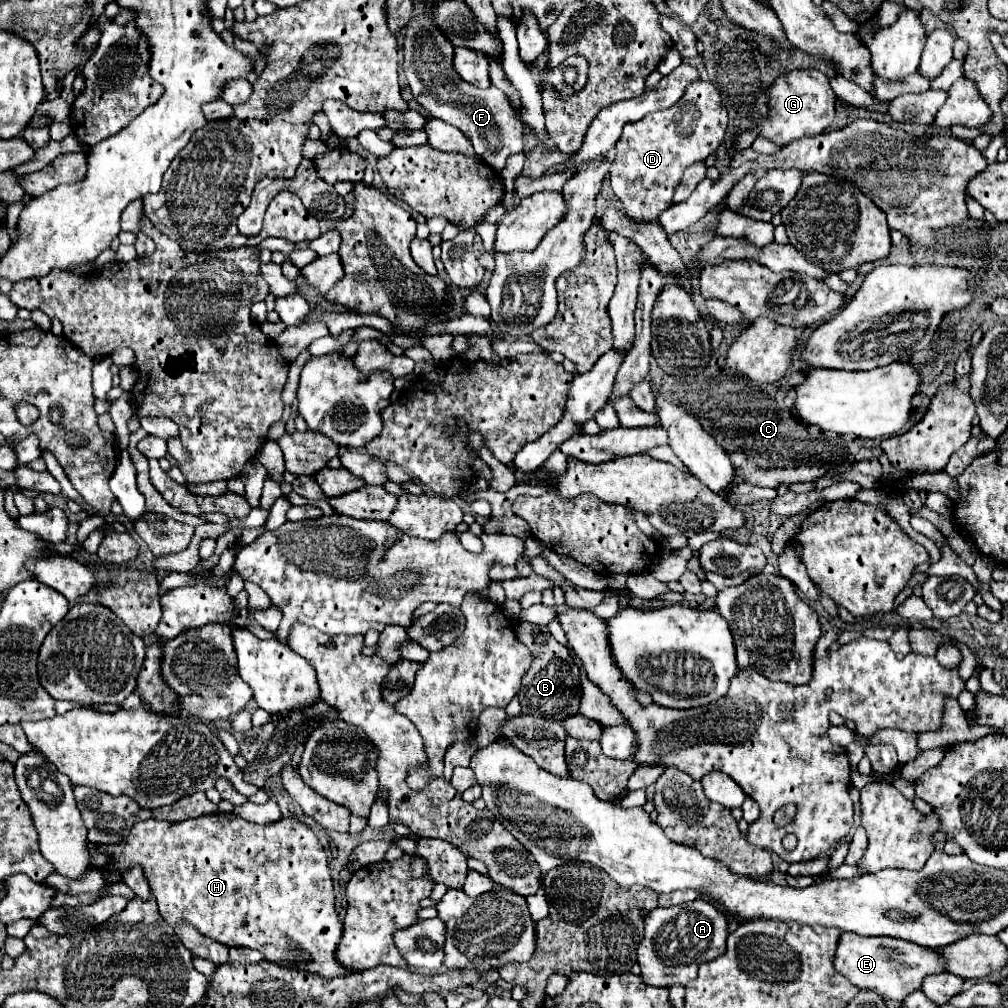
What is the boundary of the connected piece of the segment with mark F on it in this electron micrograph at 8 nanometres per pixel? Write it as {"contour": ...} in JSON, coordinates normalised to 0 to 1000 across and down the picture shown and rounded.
{"contour":[[[419,20],[419,24],[405,24],[401,30],[401,71],[405,77],[405,85],[413,97],[413,101],[427,113],[433,115],[454,129],[468,141],[472,153],[488,165],[492,171],[498,171],[502,165],[502,157],[506,153],[514,153],[520,147],[518,139],[518,121],[514,113],[508,109],[500,91],[492,85],[476,89],[464,81],[460,81],[448,67],[448,44],[442,36],[427,22]]]}

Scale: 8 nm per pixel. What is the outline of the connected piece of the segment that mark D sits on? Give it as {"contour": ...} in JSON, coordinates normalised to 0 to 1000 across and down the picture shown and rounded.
{"contour":[[[702,79],[683,83],[675,103],[647,111],[635,121],[619,125],[611,143],[611,159],[605,169],[607,188],[629,218],[651,218],[667,204],[667,192],[677,171],[688,161],[698,161],[714,145],[722,125],[722,111],[712,89]]]}

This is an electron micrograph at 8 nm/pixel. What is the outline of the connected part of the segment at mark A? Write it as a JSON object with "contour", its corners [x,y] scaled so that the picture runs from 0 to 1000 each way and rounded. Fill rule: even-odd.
{"contour":[[[692,891],[665,901],[649,901],[639,909],[639,933],[631,942],[635,968],[643,978],[669,978],[681,976],[690,970],[692,958],[708,952],[720,940],[722,913],[706,895]]]}

